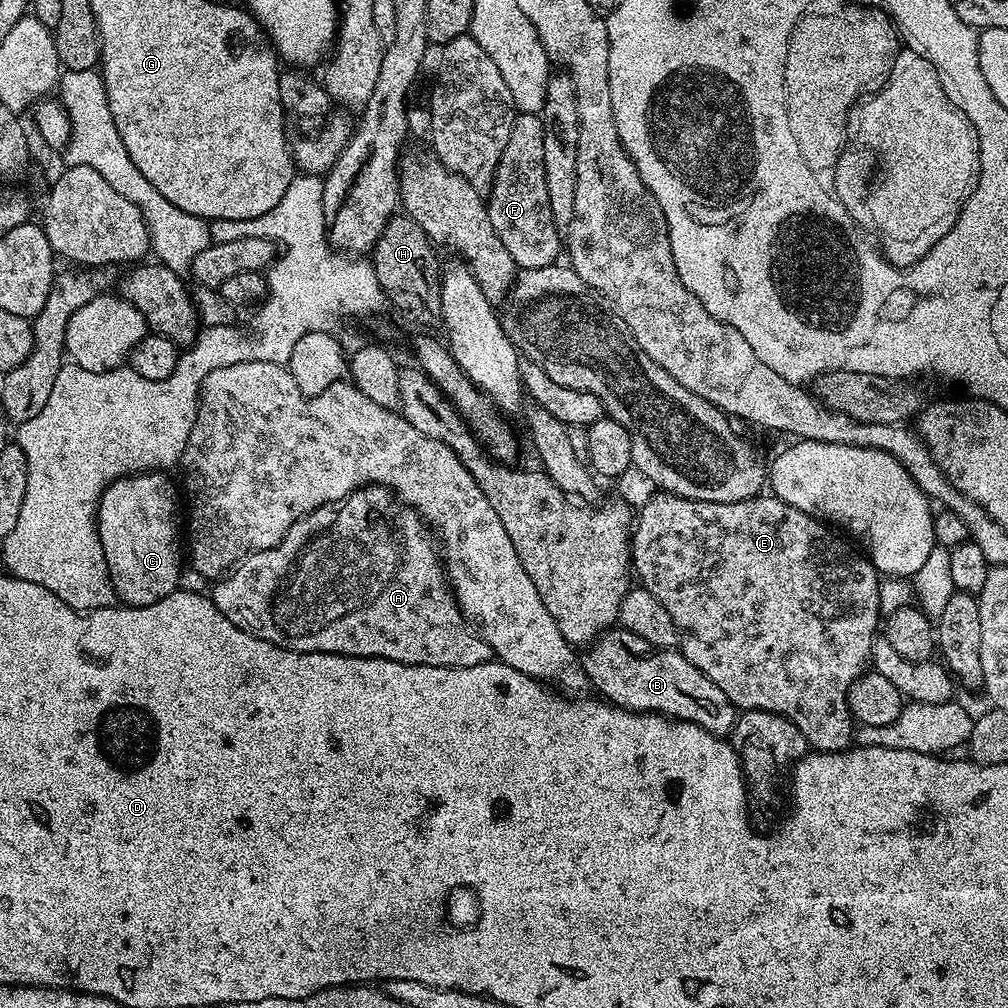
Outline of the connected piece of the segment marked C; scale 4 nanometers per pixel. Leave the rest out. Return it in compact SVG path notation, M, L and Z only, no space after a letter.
M153 470L115 480L96 506L96 529L117 597L133 608L150 606L177 591L182 560L182 524L176 521L176 492L167 475Z

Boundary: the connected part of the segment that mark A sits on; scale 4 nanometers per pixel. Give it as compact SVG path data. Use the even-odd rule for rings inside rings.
M369 484L358 491L350 493L335 506L325 506L304 516L270 550L252 552L244 557L231 572L217 579L210 591L210 599L234 626L246 630L251 636L262 638L271 644L289 648L295 652L329 652L343 656L373 656L386 658L403 664L421 664L422 666L438 666L439 668L469 668L479 664L489 663L493 659L492 647L487 644L473 629L464 616L464 611L458 606L456 597L452 594L450 581L445 573L441 553L437 541L430 531L423 516L414 508L395 499L388 500L389 489L378 484Z

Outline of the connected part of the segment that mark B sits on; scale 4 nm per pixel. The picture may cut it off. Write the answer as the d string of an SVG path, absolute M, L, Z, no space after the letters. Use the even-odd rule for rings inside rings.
M613 626L608 631L603 632L599 638L594 642L594 647L591 650L593 652L583 653L582 663L584 666L584 672L588 676L589 685L593 689L597 688L599 695L603 697L609 704L615 704L618 708L625 708L627 712L654 712L658 716L666 716L673 720L685 720L691 724L697 724L702 726L702 730L706 730L710 734L724 738L731 733L734 725L736 725L736 718L738 715L738 709L730 702L730 698L726 698L726 694L722 694L722 690L718 690L718 686L714 686L714 682L710 682L710 678L706 678L706 674L702 674L702 670L698 670L698 666L691 664L689 660L678 650L670 648L659 648L658 646L650 646L650 642L646 642L643 638L638 638L638 634L630 634L630 630L621 628L619 626Z

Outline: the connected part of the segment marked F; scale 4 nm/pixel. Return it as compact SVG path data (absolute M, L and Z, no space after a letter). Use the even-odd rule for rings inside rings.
M521 112L510 126L510 139L498 162L492 187L486 196L494 234L510 250L517 269L541 268L557 263L562 256L562 232L551 218L546 192L545 139L543 122L534 112Z

